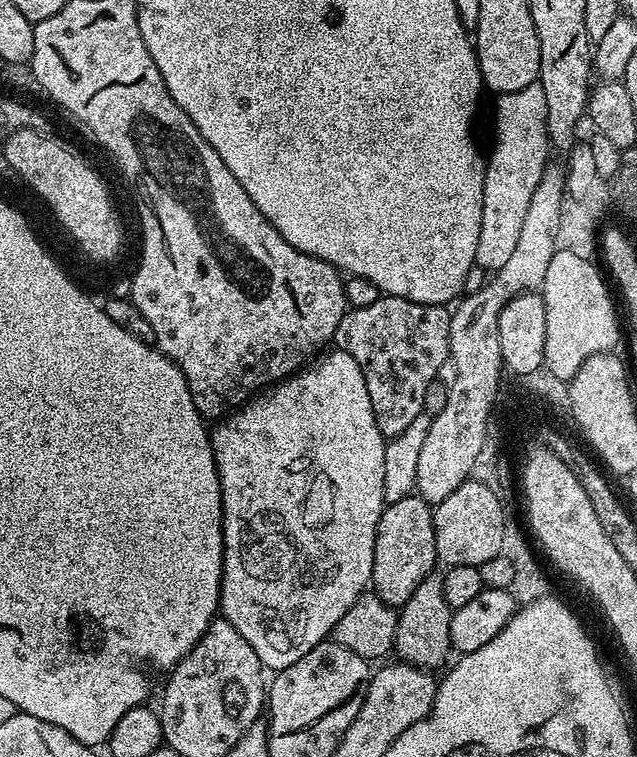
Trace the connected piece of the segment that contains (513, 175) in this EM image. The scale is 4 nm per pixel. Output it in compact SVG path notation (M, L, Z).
M539 82L530 86L522 86L522 90L514 90L513 92L501 92L495 97L496 113L492 116L492 153L489 151L486 156L484 166L484 189L482 190L482 231L478 233L478 250L476 251L476 267L484 269L485 273L491 274L496 272L502 266L506 266L506 261L512 257L514 245L518 242L518 237L522 231L522 222L526 219L526 210L530 210L530 198L534 196L534 190L538 186L538 182L546 165L549 163L548 152L550 153L550 145L548 142L548 131L546 130L546 94L542 94L542 86Z

